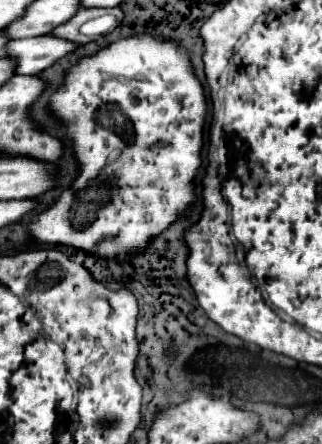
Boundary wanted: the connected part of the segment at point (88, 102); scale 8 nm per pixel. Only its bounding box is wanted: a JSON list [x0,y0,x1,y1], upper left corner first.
[31,37,207,257]

